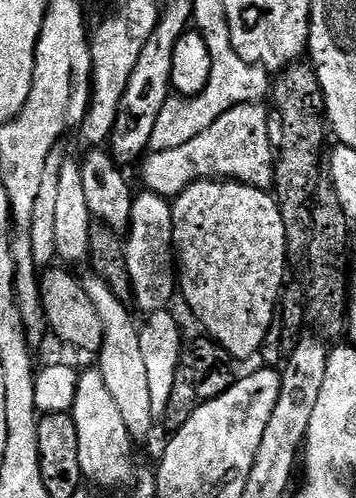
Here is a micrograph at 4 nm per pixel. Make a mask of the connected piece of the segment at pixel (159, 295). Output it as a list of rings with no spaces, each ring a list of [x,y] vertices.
[[[139,193],[132,204],[130,229],[124,234],[126,271],[130,277],[132,302],[146,316],[167,309],[174,294],[176,298],[176,251],[170,207],[171,203],[158,194]]]

